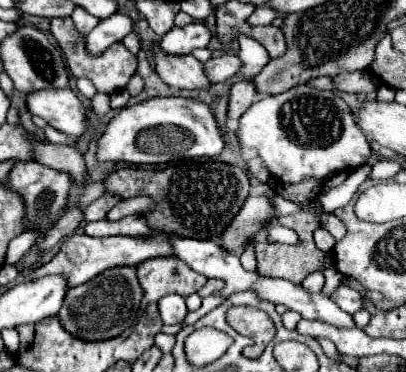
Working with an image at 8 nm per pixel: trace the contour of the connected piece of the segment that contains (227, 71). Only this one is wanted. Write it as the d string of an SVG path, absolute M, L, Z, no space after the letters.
M221 55L221 57L213 57L205 63L207 67L207 75L211 75L211 79L215 79L215 83L221 83L225 79L231 79L239 73L239 69L243 67L241 59L237 55Z

